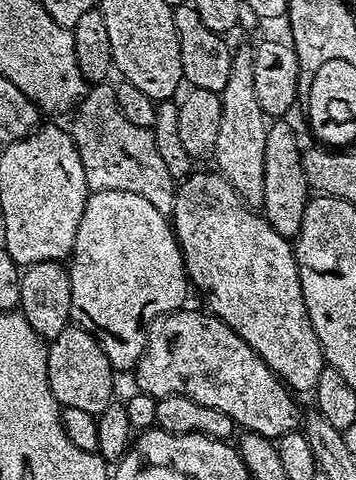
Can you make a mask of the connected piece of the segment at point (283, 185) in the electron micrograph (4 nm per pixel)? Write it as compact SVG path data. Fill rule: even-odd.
M281 119L274 120L267 131L267 155L263 155L263 203L260 208L267 223L271 223L279 235L293 239L303 227L303 211L307 211L311 190L307 175L303 175L303 145L297 142L292 127L285 123Z

